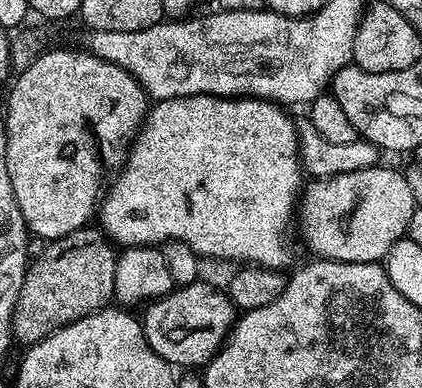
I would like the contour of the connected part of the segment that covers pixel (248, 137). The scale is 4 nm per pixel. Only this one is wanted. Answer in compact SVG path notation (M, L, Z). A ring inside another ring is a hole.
M185 96L184 98L172 98L171 100L159 100L153 105L150 115L146 119L146 123L142 126L142 131L138 133L132 145L132 155L128 162L128 167L121 173L122 180L117 184L114 191L107 191L104 199L100 204L100 221L101 227L105 230L107 235L110 235L113 239L118 238L121 245L133 246L135 244L153 244L155 246L161 245L168 240L179 240L184 242L188 246L192 246L192 250L199 258L205 258L206 256L210 260L235 260L235 265L238 266L257 266L259 268L270 268L273 270L285 269L285 264L290 260L290 244L286 241L286 231L290 228L290 219L295 219L296 209L300 204L300 193L303 191L304 183L302 184L302 176L304 177L304 164L300 159L300 143L298 141L298 129L295 121L290 121L290 116L283 105L272 101L265 100L263 98L255 98L253 96Z

